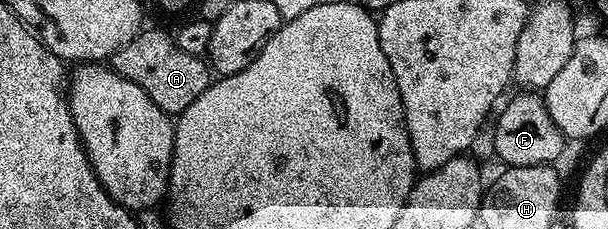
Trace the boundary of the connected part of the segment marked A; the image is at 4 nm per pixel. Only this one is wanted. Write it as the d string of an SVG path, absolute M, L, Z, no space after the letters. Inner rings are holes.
M141 30L131 42L111 56L110 67L122 78L142 86L142 90L150 94L150 102L169 114L184 112L186 106L207 90L210 83L209 65L201 57L186 54L173 37L164 32Z

